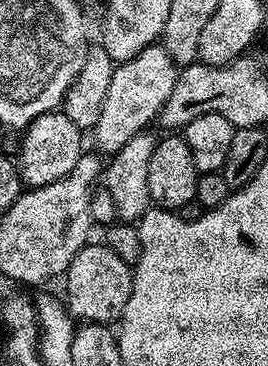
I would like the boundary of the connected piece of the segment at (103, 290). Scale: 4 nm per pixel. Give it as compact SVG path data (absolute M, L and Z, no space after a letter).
M103 243L83 245L74 255L66 276L63 278L63 296L66 298L66 308L77 322L90 325L111 326L119 322L122 311L126 311L126 302L130 299L132 290L133 266L122 263L114 251Z

